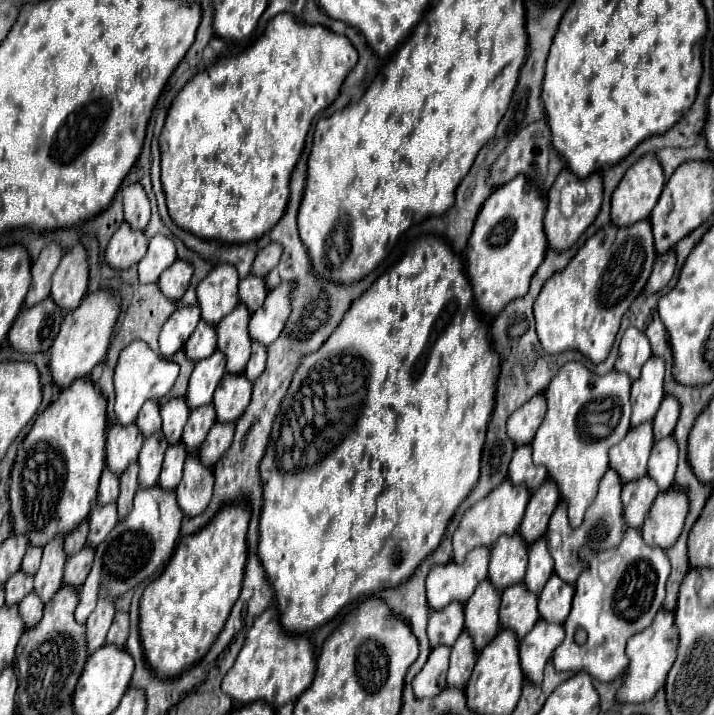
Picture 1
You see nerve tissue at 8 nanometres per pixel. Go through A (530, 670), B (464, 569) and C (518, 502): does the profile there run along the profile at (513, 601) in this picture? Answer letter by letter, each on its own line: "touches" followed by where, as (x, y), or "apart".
A: touches (530, 629)
B: apart
C: apart

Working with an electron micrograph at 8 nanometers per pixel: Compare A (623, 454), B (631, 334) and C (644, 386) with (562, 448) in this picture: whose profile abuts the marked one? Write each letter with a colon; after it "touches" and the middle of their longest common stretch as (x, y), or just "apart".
A: touches (614, 445)
B: touches (623, 373)
C: touches (630, 404)

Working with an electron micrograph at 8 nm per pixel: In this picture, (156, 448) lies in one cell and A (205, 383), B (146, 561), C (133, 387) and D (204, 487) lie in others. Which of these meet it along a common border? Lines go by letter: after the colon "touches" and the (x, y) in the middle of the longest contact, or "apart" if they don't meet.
A: apart
B: touches (149, 486)
C: apart
D: apart

